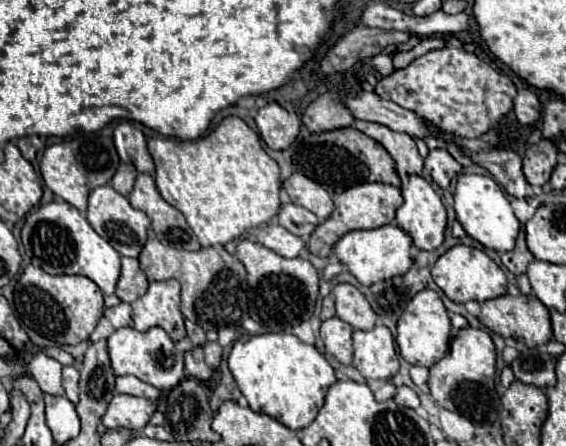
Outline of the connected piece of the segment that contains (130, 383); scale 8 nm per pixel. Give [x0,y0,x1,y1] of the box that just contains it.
[116,376,160,400]

